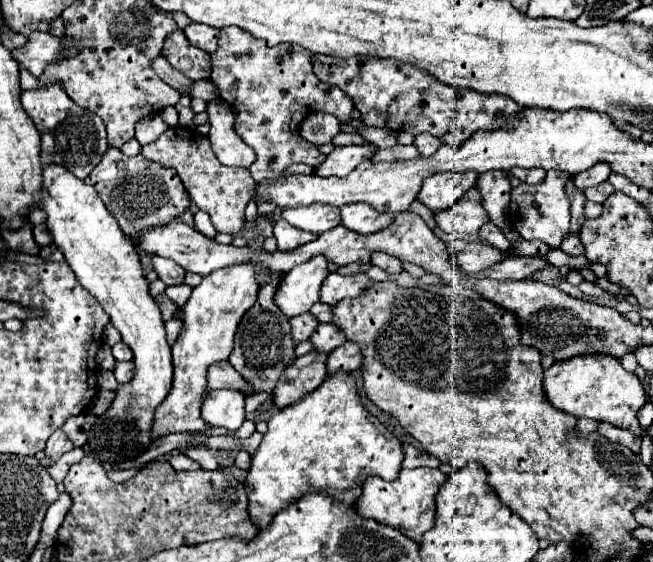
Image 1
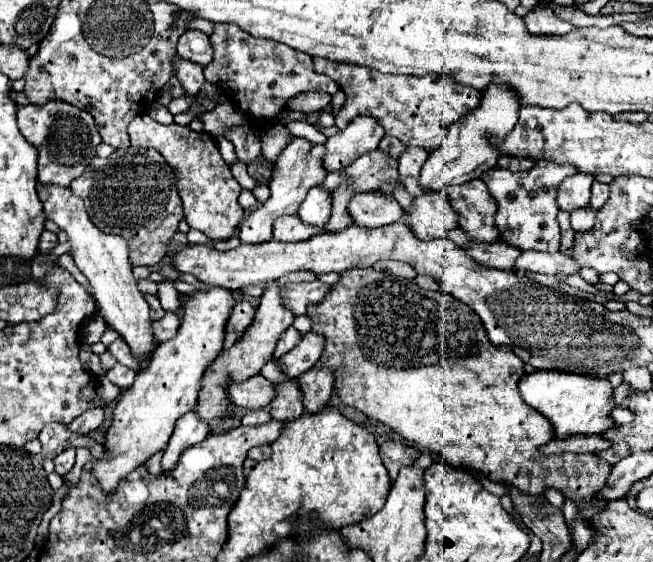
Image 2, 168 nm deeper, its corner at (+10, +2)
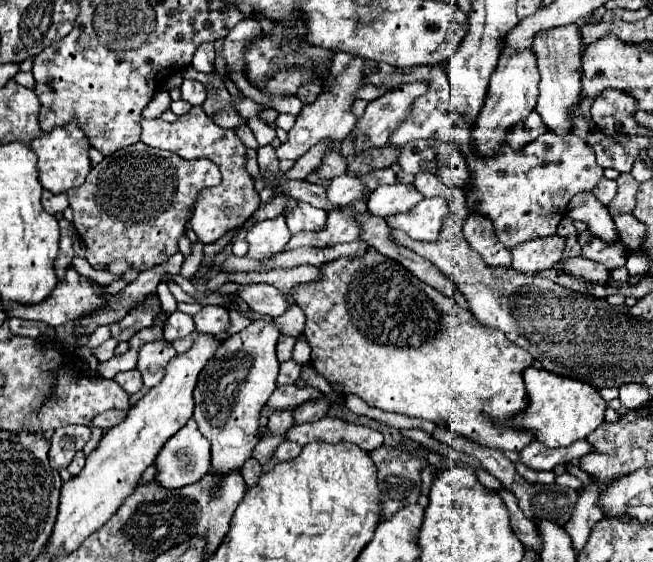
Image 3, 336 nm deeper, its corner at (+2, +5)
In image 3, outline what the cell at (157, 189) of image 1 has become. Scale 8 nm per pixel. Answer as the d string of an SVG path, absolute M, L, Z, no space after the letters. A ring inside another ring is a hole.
M142 142L116 150L116 154L92 166L86 182L80 188L66 192L70 200L70 208L74 210L72 222L86 246L88 264L96 270L106 270L108 264L116 260L124 260L130 264L130 268L142 272L154 268L156 264L166 262L170 256L178 252L178 238L186 230L186 222L192 216L194 202L200 190L218 186L220 182L222 182L220 170L208 158L184 160L178 154L156 150Z

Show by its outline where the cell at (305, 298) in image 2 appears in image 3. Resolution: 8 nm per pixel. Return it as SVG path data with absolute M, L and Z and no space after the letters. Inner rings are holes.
M250 284L250 286L240 286L236 292L254 312L268 316L268 318L278 318L284 314L288 304L292 302L292 296L284 296L278 288L270 284Z

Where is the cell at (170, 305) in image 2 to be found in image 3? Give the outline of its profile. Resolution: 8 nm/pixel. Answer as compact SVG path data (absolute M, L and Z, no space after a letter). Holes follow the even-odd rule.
M202 306L202 310L198 314L194 314L194 322L196 322L196 330L200 334L220 336L228 328L230 318L228 318L226 308L222 308L222 306Z

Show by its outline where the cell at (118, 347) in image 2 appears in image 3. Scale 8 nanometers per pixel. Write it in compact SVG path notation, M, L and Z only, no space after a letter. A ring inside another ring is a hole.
M156 340L142 346L136 368L142 372L146 388L156 386L156 382L164 378L164 366L168 364L168 358L174 358L174 356L176 356L176 350L166 340Z

